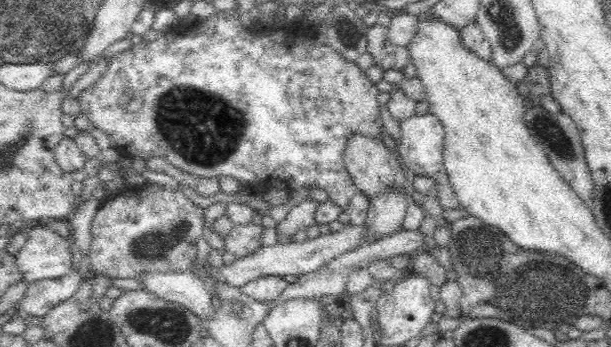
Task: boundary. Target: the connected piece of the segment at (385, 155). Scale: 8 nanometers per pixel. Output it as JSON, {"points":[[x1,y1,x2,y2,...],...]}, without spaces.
{"points":[[361,133,351,135,344,149,344,166,355,187,368,196,368,199,375,197,377,193,381,193,391,185,408,187,405,182,405,172,396,151,390,151,382,137,367,136]]}

